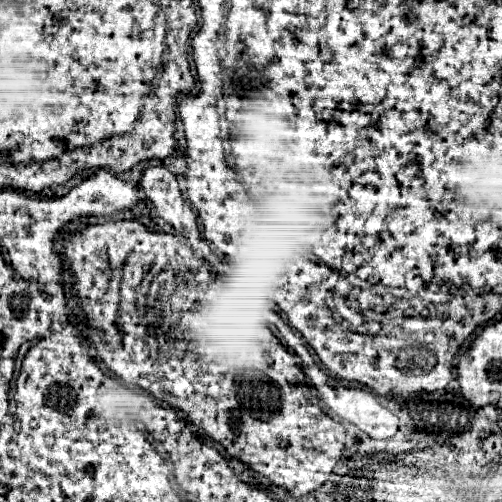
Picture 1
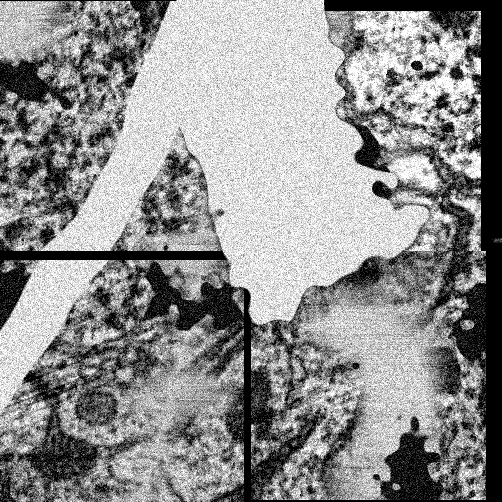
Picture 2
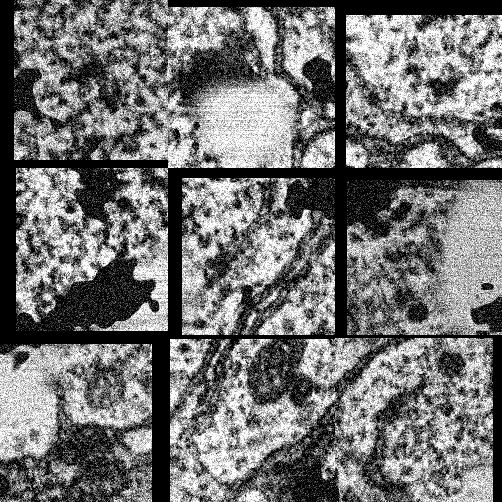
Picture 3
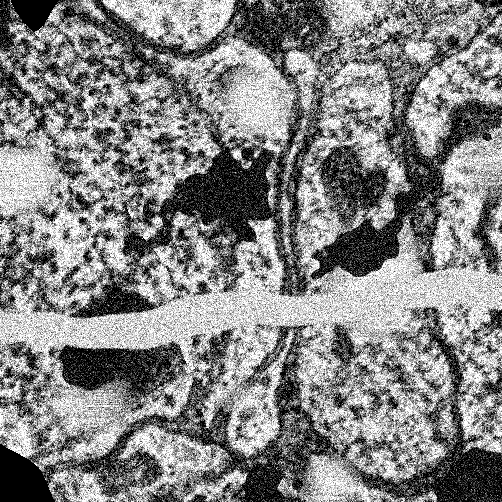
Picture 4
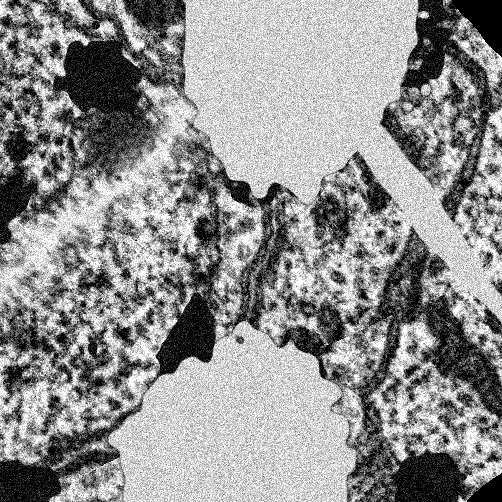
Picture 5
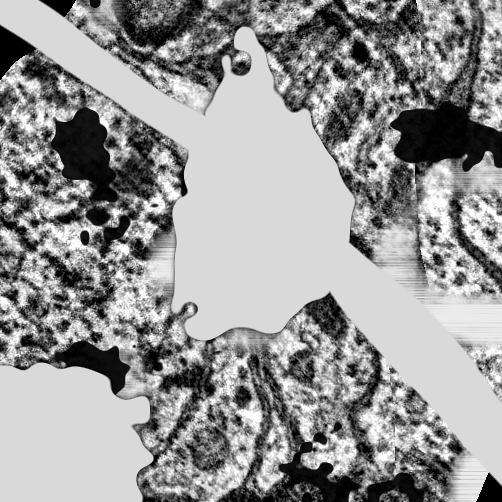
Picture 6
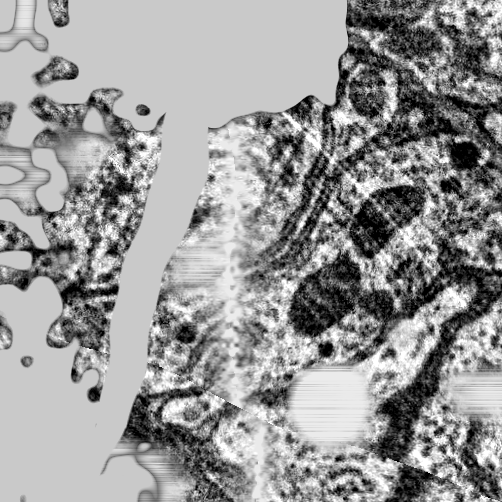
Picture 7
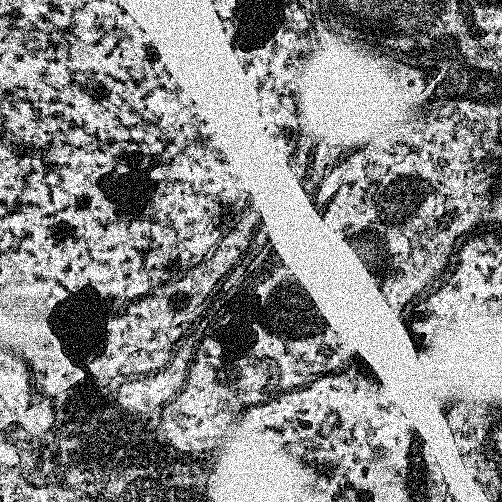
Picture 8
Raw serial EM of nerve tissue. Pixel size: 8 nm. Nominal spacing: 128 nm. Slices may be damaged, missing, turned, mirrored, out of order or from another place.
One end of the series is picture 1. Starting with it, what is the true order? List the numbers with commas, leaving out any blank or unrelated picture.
1, 2, 3, 4, 5, 6, 7, 8

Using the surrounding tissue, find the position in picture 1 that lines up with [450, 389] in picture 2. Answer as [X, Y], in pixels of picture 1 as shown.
[52, 415]

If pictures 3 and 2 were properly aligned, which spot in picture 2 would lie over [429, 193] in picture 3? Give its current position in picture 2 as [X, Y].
[426, 199]

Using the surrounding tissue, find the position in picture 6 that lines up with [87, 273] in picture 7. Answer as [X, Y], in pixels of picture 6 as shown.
[168, 399]

